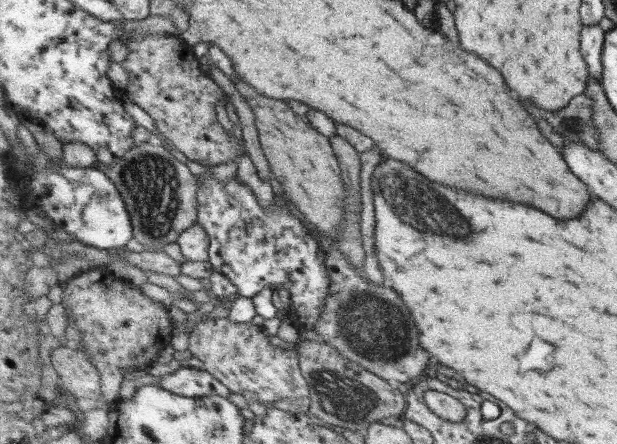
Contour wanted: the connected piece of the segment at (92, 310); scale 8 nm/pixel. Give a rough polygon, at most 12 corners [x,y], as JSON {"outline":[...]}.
{"outline":[[107,269],[78,273],[60,302],[120,400],[127,372],[170,344],[168,306]]}

